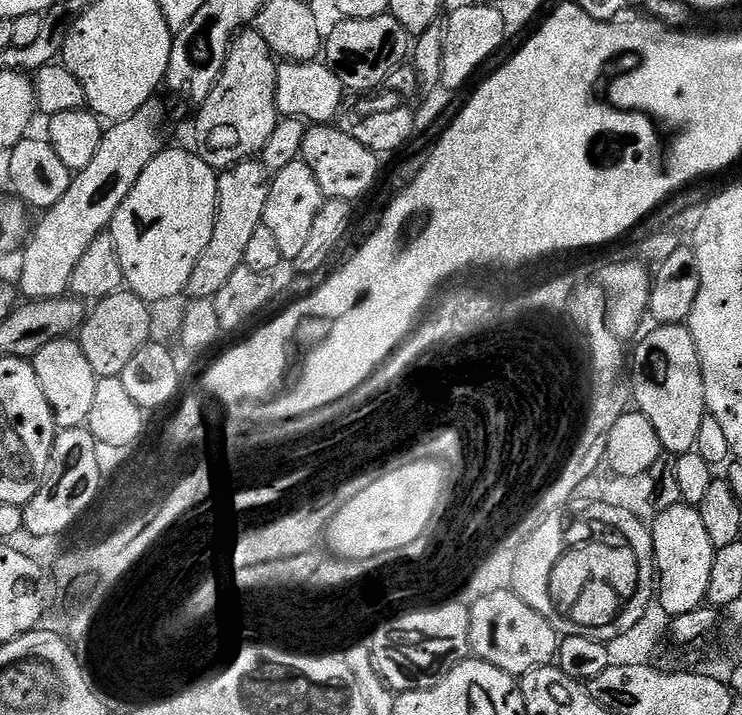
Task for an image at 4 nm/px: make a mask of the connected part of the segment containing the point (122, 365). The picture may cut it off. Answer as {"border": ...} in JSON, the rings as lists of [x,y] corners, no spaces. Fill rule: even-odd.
{"border":[[[121,290],[115,292],[110,298],[99,301],[95,305],[93,312],[87,313],[86,319],[78,329],[78,339],[82,346],[82,354],[86,354],[87,361],[90,362],[91,369],[99,379],[114,378],[120,376],[122,370],[126,370],[126,365],[134,359],[134,354],[142,350],[153,339],[152,336],[152,312],[149,305],[141,296],[136,296],[131,290]]]}

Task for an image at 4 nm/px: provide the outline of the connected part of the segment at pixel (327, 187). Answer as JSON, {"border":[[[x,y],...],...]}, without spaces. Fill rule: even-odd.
{"border":[[[326,124],[309,127],[304,133],[300,155],[304,164],[310,166],[318,186],[327,199],[359,202],[376,184],[381,157],[366,150],[362,142],[354,142],[354,138],[343,127],[336,127]]]}

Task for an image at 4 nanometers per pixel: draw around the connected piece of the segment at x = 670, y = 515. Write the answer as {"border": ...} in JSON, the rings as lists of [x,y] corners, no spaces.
{"border":[[[681,502],[655,518],[657,520],[651,521],[650,527],[658,573],[658,604],[664,607],[668,618],[690,614],[690,610],[707,601],[717,549],[714,542],[710,542],[710,534],[706,534],[699,507]]]}

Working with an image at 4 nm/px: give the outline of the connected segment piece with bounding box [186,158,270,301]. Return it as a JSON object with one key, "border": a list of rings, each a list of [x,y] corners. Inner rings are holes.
{"border":[[[256,158],[244,160],[219,173],[214,234],[210,234],[210,242],[206,245],[206,250],[202,250],[202,258],[198,258],[198,266],[194,266],[194,274],[190,274],[186,289],[192,300],[215,301],[218,290],[226,286],[226,281],[233,276],[234,270],[244,267],[250,237],[264,222],[269,183],[269,173],[264,171],[263,164]]]}

